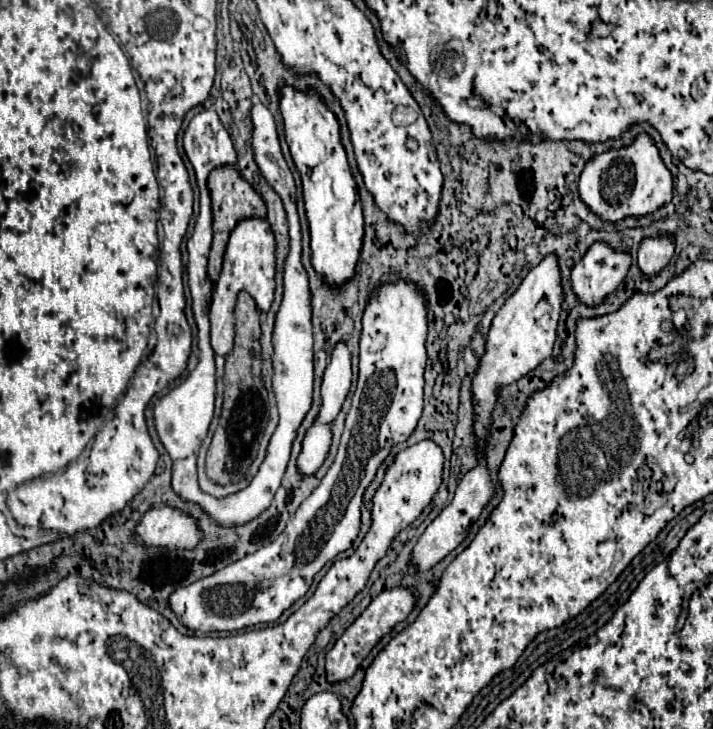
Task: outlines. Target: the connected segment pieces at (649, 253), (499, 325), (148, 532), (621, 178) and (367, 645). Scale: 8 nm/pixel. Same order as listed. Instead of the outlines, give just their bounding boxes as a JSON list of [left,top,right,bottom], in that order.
[[637,234,675,276],[471,254,563,450],[135,506,203,548],[579,132,673,222],[325,588,415,684]]

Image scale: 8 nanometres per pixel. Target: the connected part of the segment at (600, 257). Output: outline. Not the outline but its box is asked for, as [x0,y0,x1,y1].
[571,240,631,306]

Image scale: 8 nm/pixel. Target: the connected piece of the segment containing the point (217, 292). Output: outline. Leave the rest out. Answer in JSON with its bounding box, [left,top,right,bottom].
[209,218,275,356]

